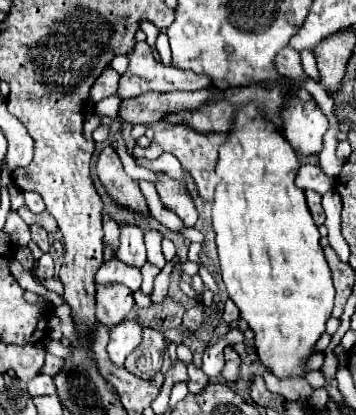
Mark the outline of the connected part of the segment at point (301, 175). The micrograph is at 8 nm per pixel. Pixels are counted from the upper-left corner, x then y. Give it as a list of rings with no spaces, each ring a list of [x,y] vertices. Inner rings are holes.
[[[304,164],[300,166],[296,174],[296,186],[302,190],[316,190],[318,194],[324,194],[332,188],[332,180],[320,170],[320,166],[314,164]]]

